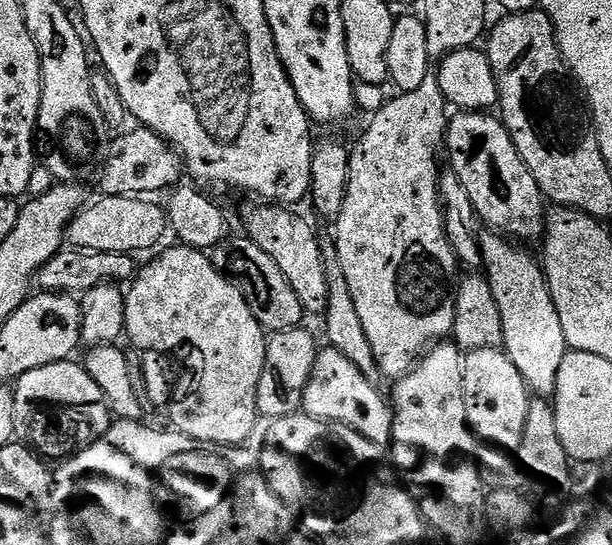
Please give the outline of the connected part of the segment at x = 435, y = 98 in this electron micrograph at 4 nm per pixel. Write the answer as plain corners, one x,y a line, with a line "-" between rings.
431,76
420,84
420,88
399,93
398,98
386,102
374,114
374,119
366,126
362,139
353,144
350,153
350,175
347,180
347,192
344,196
343,207
333,223
334,235
332,241
338,253
340,268
344,268
344,280
348,280
348,292
352,292
352,301
356,303
356,313
360,316
360,324
364,324
364,333
368,335
368,344
372,344
372,356
376,356
376,364
383,375
387,374
390,380
403,378
413,368
420,355
427,348
451,337
454,328
454,296
456,287
460,281
460,263
452,252
452,244
446,235
444,228
444,216
442,215
442,198
438,195
440,185
440,169
434,159
434,146
441,147
446,140
446,124
448,121
448,103
444,92
440,92
437,77

